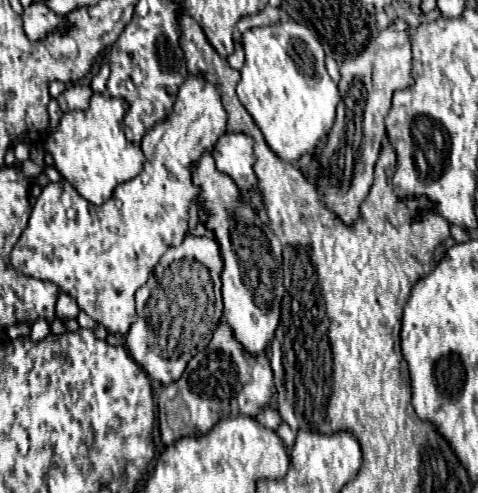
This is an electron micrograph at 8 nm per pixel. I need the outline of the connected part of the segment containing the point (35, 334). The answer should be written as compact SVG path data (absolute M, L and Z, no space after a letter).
M36 320L36 322L32 324L30 338L32 338L34 342L44 340L44 336L48 336L48 334L50 334L50 326L48 326L48 322L46 322L46 320Z

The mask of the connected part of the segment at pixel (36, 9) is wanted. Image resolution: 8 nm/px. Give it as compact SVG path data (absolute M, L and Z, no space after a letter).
M30 4L30 6L26 6L24 12L22 12L22 22L24 22L24 32L26 32L26 36L30 40L40 40L48 32L66 26L66 20L56 16L44 4Z

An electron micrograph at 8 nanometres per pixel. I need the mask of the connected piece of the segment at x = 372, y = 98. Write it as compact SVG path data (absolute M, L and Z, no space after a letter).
M396 18L392 22L392 26L380 30L364 48L362 54L358 54L352 60L344 60L340 66L340 98L346 106L344 112L344 120L342 120L342 128L332 128L328 134L328 140L322 148L320 160L322 160L322 168L324 168L324 178L320 180L320 192L324 194L324 202L328 204L328 208L332 208L332 212L336 212L336 216L340 216L340 220L344 220L344 224L352 224L358 216L358 204L360 200L364 200L364 196L368 194L370 186L372 186L372 176L374 176L374 164L378 160L380 154L380 146L382 140L386 138L386 126L384 120L388 116L390 110L390 100L394 90L402 90L408 88L414 82L412 76L412 32L410 26Z

